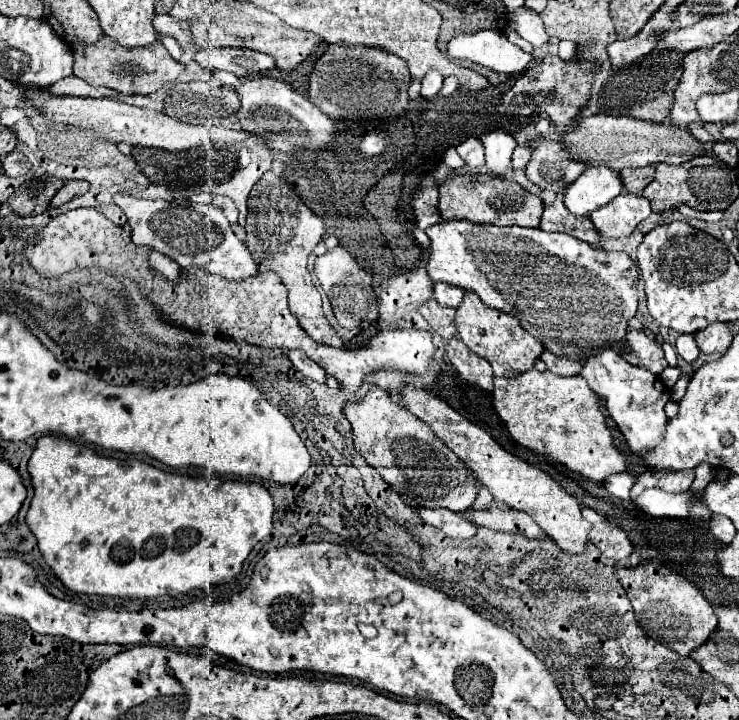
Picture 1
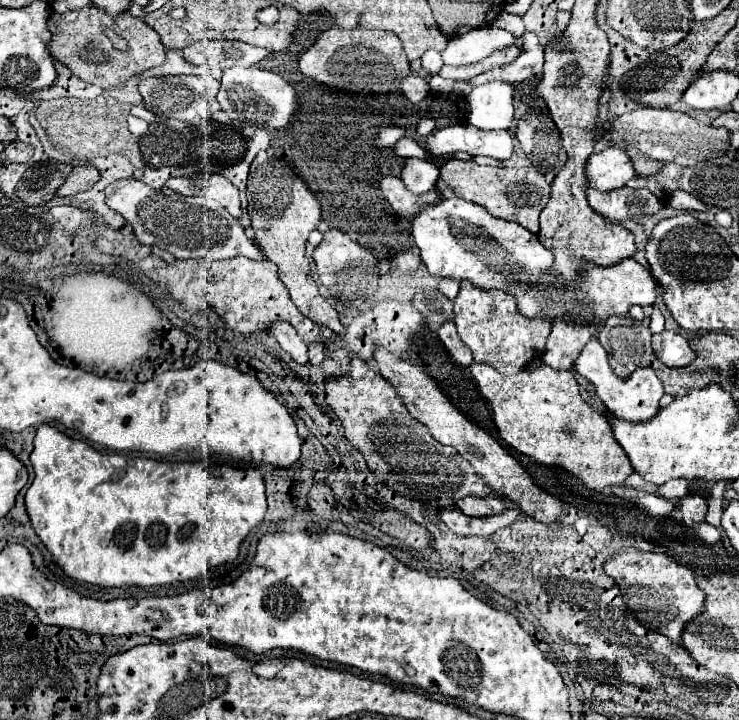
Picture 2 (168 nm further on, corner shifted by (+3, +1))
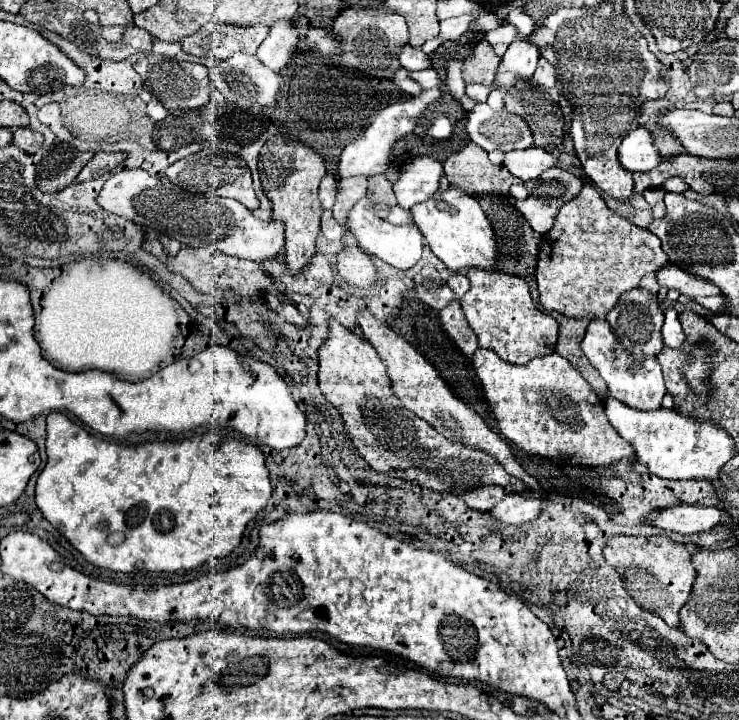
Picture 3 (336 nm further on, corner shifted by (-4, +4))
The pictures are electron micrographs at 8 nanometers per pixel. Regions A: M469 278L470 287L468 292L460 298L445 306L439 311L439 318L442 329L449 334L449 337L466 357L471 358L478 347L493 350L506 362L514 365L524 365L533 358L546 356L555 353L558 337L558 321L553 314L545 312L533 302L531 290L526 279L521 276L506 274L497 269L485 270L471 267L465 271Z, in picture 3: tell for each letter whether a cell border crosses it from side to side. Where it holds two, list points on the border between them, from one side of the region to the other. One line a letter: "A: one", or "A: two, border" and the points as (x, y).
A: two, border (459, 300), (467, 324), (474, 332), (479, 346)

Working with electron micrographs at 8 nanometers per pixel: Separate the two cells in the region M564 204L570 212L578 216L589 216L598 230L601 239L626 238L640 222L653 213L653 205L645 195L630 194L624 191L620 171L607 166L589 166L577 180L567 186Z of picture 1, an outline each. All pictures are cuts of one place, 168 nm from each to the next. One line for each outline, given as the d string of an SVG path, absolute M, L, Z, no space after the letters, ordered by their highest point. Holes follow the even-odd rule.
M589 166L567 186L564 204L574 215L589 216L623 191L620 171L607 166Z
M622 194L610 200L606 206L601 206L590 214L594 227L601 239L626 238L640 222L653 213L653 205L645 195Z

